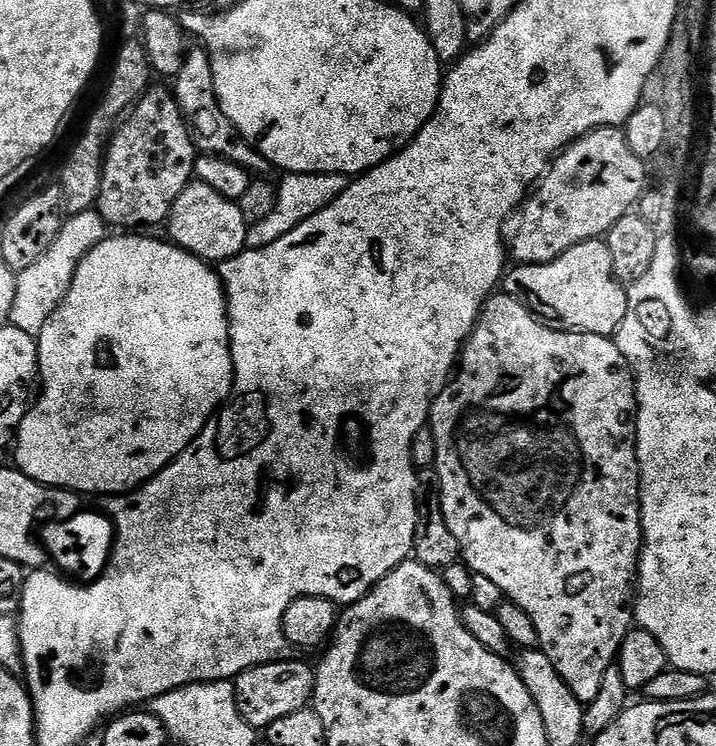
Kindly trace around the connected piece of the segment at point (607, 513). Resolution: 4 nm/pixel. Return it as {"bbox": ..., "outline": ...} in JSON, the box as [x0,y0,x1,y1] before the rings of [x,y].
{"bbox":[430,294,644,706],"outline":[[[493,294],[484,303],[476,329],[462,345],[458,367],[448,385],[432,403],[430,427],[436,443],[435,469],[440,479],[442,514],[450,534],[458,538],[463,563],[475,575],[490,578],[502,590],[504,600],[522,606],[538,630],[538,647],[554,662],[554,670],[574,690],[574,698],[587,706],[598,698],[606,670],[617,663],[620,644],[634,628],[634,597],[638,592],[640,554],[644,527],[640,524],[640,463],[636,461],[636,377],[615,339],[598,334],[566,332],[540,319],[522,302],[503,294]]]}

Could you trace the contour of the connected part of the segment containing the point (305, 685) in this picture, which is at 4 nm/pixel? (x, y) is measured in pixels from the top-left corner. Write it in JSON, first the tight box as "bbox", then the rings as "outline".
{"bbox":[235,658,316,730],"outline":[[[299,658],[254,666],[246,670],[235,681],[236,701],[242,718],[251,728],[266,730],[278,718],[286,718],[286,714],[294,714],[298,710],[312,704],[312,691],[316,685],[316,673],[313,665],[303,664]]]}

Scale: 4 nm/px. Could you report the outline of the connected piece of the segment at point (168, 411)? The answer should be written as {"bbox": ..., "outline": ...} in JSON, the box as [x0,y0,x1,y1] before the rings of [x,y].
{"bbox":[14,234,236,498],"outline":[[[116,234],[113,240],[112,237],[106,238],[94,246],[86,258],[82,258],[66,298],[60,303],[60,308],[50,314],[50,322],[42,326],[36,349],[40,363],[40,393],[24,416],[20,431],[16,433],[14,464],[30,478],[40,484],[48,484],[51,488],[68,488],[71,492],[81,494],[97,492],[103,498],[127,494],[139,488],[192,445],[196,435],[208,425],[209,420],[225,407],[227,400],[224,399],[228,395],[231,397],[234,392],[236,371],[232,365],[232,339],[228,333],[228,298],[217,269],[171,242],[163,244],[160,240],[151,240],[148,234]]]}

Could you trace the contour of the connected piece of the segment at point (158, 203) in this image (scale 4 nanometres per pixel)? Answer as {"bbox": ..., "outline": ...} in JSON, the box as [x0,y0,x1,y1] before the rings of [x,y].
{"bbox":[95,90,198,230],"outline":[[[149,90],[132,105],[130,114],[125,115],[123,119],[119,121],[118,127],[113,131],[107,145],[104,154],[104,169],[102,170],[102,190],[98,194],[96,199],[95,211],[99,212],[100,217],[104,220],[105,225],[116,227],[116,230],[136,230],[141,224],[141,229],[148,230],[151,224],[163,225],[168,219],[170,210],[174,206],[174,202],[178,198],[178,194],[182,194],[182,190],[186,190],[186,186],[191,184],[194,179],[194,173],[196,171],[196,157],[198,153],[196,150],[196,144],[192,140],[192,132],[188,129],[188,122],[184,118],[184,112],[178,106],[175,95],[171,91],[168,92],[155,92],[155,90]]]}

